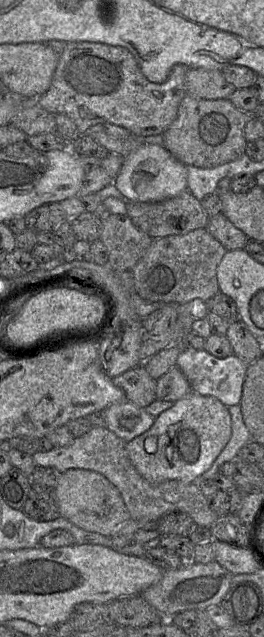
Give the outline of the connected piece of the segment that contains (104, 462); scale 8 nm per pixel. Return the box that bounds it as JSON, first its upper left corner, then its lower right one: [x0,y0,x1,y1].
[32,427,218,528]

